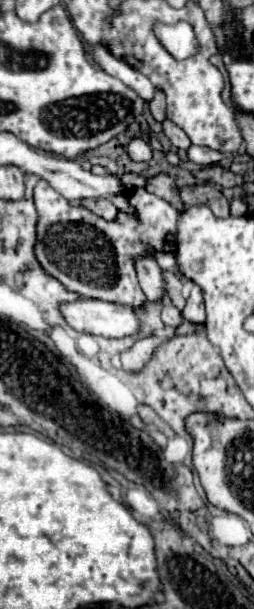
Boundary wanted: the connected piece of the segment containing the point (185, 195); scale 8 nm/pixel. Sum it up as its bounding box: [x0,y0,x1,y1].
[182,185,228,217]

